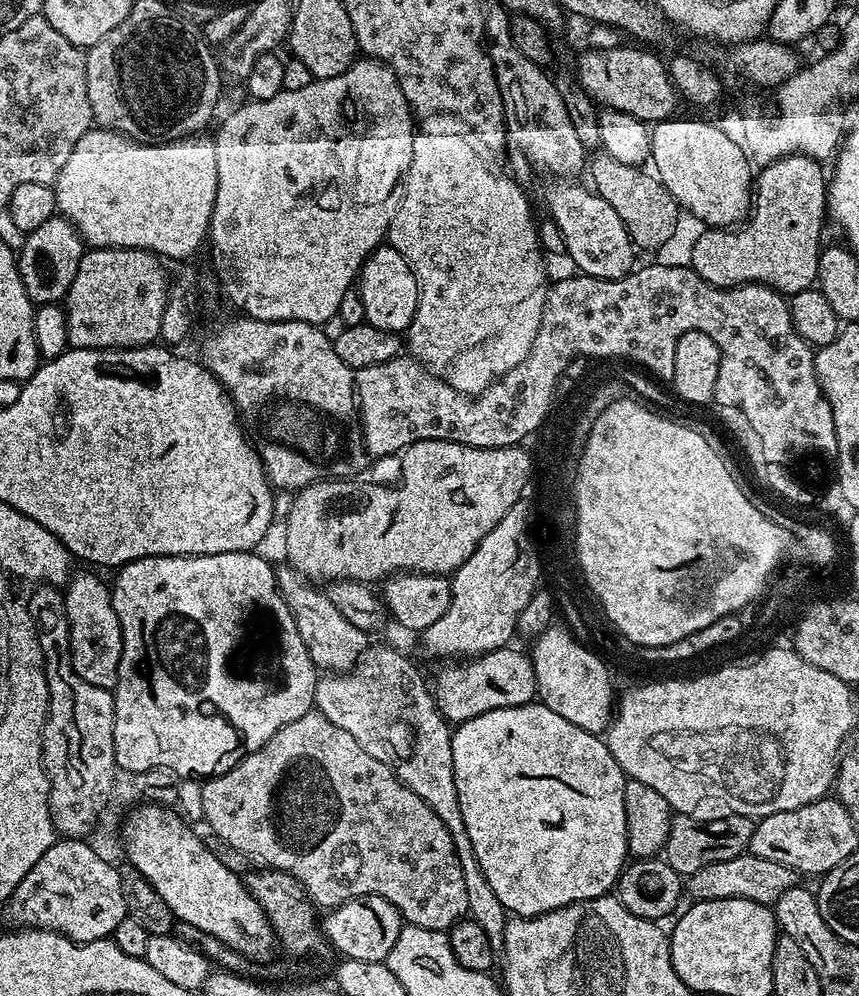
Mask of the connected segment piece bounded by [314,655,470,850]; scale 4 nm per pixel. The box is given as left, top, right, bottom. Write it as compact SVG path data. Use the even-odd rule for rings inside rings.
M407 655L401 660L364 660L361 656L353 668L339 674L324 674L317 679L316 682L316 703L315 711L320 712L326 718L330 718L330 722L334 722L334 726L342 726L342 730L346 730L346 734L350 734L354 738L354 742L358 742L358 746L362 746L362 750L366 750L366 754L370 754L374 758L378 758L378 762L382 762L393 774L398 777L403 784L410 790L414 790L414 794L418 794L418 798L422 798L422 802L426 802L426 806L430 806L430 810L434 810L434 814L438 814L438 818L442 818L442 826L446 826L446 830L450 830L450 838L454 838L454 850L464 848L464 844L468 844L470 834L466 834L466 822L462 822L462 806L458 806L458 786L454 786L454 754L452 753L452 734L453 729L450 727L449 721L441 716L440 711L436 709L436 697L424 685L424 680L420 677L420 672L411 664L411 659Z

